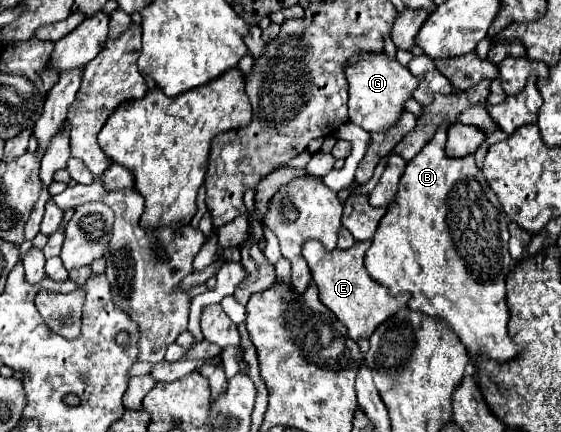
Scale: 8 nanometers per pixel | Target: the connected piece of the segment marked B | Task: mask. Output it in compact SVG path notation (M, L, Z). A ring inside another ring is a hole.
M439 127L435 139L423 147L421 155L407 163L399 179L395 201L387 207L387 213L375 231L373 243L365 253L365 267L369 275L391 293L411 293L411 309L445 319L455 329L473 361L479 357L509 361L519 353L519 345L513 343L507 333L509 309L505 303L505 277L513 265L507 249L509 219L503 215L497 195L485 181L481 169L475 165L475 157L445 155L447 129L449 127Z

